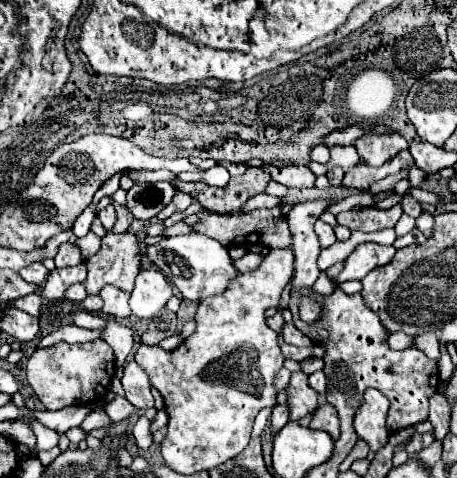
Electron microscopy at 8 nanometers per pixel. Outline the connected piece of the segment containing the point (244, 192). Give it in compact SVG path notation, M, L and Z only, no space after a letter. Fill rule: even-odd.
M248 168L246 174L230 178L230 182L224 188L214 188L204 182L182 182L182 180L174 180L172 184L176 190L190 194L198 202L202 202L206 210L226 214L238 210L238 206L244 206L244 202L250 196L264 192L268 180L270 174L264 172L262 168Z

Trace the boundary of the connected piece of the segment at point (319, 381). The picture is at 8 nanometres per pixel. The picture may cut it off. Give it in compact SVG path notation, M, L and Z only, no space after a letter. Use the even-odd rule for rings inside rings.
M322 372L310 374L310 376L308 376L308 384L324 398L324 394L326 394L326 384L324 384L324 374L322 374Z

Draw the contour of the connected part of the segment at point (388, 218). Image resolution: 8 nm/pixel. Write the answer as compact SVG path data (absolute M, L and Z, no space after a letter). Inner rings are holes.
M396 204L388 210L376 210L376 208L362 208L360 212L348 210L336 216L338 224L344 224L350 230L362 230L362 232L376 232L382 228L394 228L398 218L402 216L402 206Z

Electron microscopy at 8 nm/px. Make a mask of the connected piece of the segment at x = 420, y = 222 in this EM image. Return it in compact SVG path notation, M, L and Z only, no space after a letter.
M424 212L424 214L416 220L416 228L418 228L420 232L424 232L426 238L430 238L432 232L434 232L434 216L428 214L428 212Z

